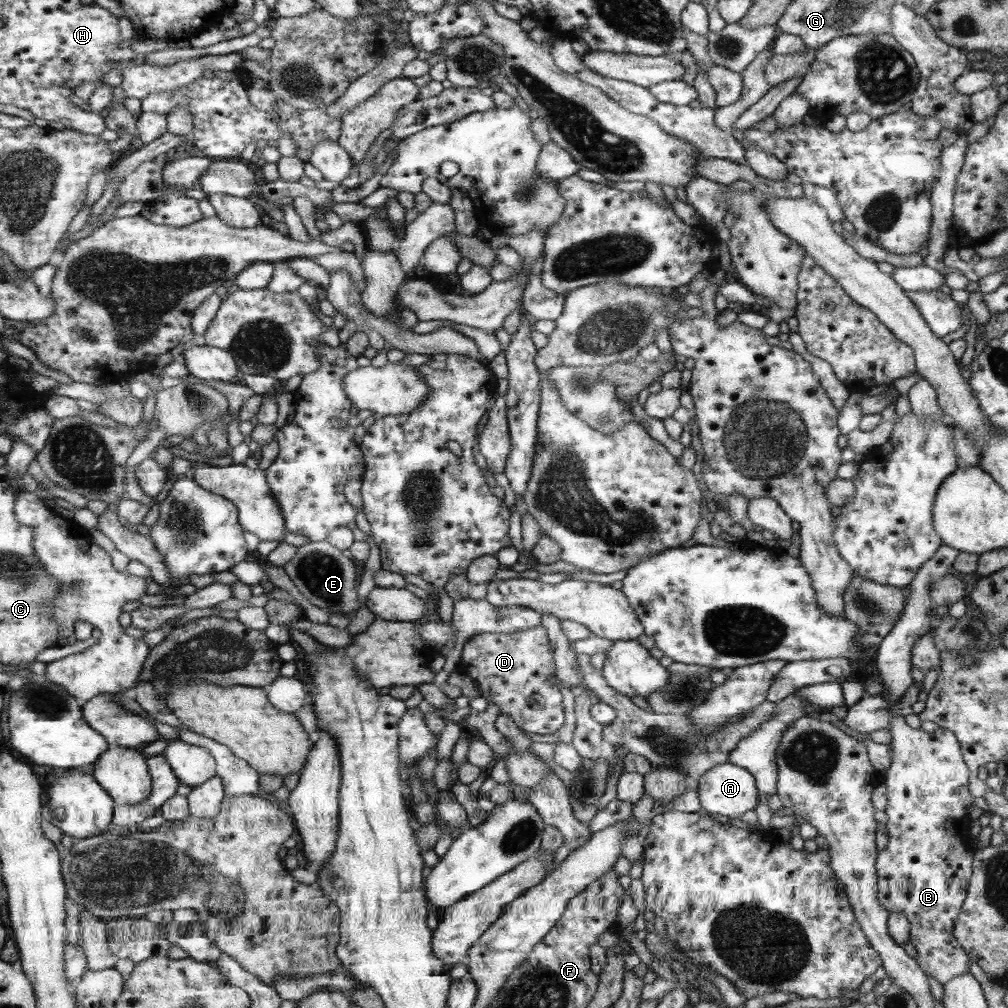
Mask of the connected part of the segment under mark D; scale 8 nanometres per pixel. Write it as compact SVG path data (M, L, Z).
M544 626L512 634L478 634L465 641L458 672L472 678L486 701L498 705L521 730L552 734L564 726L563 694L554 684L554 647Z

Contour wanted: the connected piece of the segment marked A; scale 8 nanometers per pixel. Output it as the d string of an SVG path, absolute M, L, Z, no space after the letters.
M726 762L714 765L700 777L697 793L703 810L728 818L740 818L742 814L757 807L759 789L751 771L744 770L744 767L736 766L735 763Z

